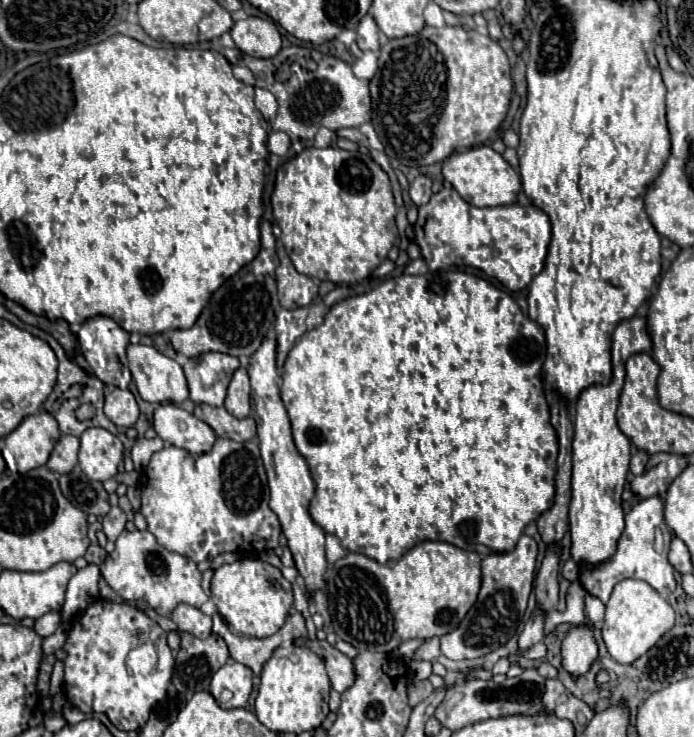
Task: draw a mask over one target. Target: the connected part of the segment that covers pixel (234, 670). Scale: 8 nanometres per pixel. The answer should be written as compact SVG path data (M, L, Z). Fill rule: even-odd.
M237 661L225 663L211 679L211 695L223 709L245 707L253 689L253 671Z

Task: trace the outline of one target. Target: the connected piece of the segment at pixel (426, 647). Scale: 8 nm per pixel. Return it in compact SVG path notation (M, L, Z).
M431 637L427 639L413 655L413 659L427 659L427 661L433 661L435 657L441 655L441 649L439 649L439 637Z

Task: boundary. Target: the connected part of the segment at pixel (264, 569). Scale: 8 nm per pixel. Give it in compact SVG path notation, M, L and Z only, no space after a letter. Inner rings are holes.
M241 559L215 569L211 579L211 599L223 621L237 633L247 637L269 637L277 633L287 619L293 605L293 589L277 567L261 559Z

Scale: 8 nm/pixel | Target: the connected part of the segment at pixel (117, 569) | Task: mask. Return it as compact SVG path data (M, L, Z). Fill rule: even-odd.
M137 529L123 531L115 541L115 551L109 555L109 561L105 559L105 563L101 567L101 575L119 597L123 597L125 601L145 601L157 615L171 615L171 611L179 603L201 607L209 599L205 595L205 591L201 589L201 571L197 569L197 565L191 559L187 559L179 553L171 553L165 547L161 547L149 531L137 531Z

